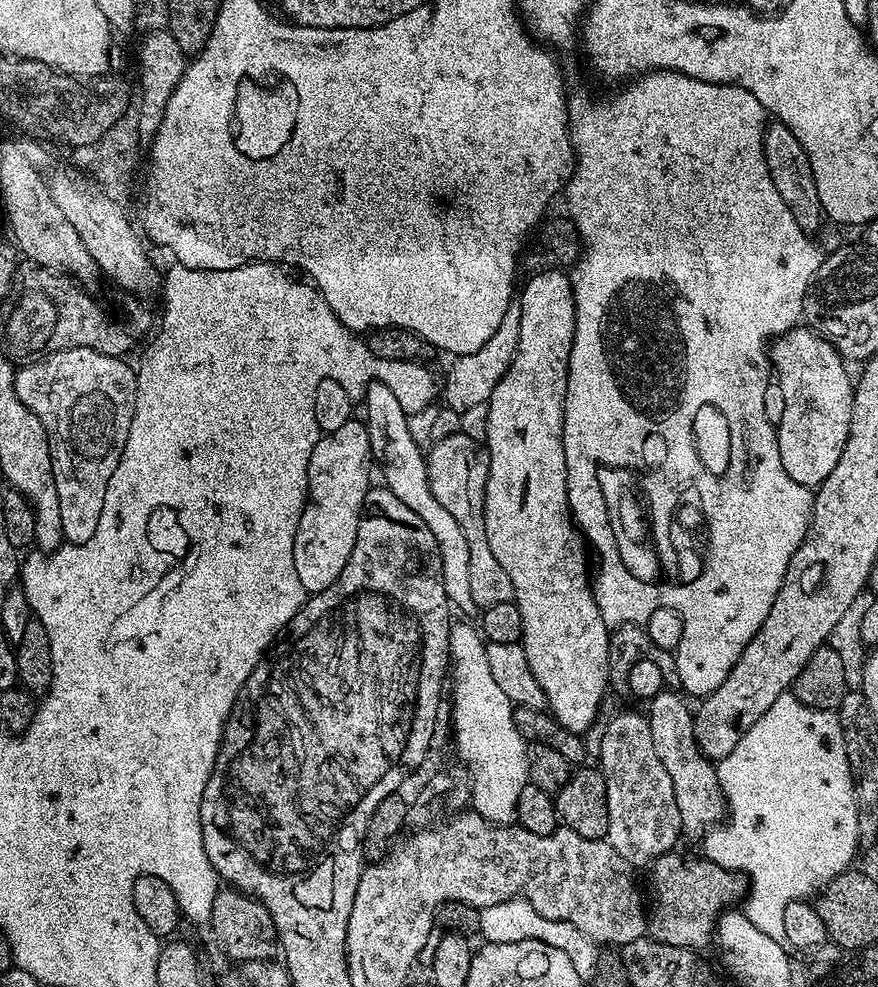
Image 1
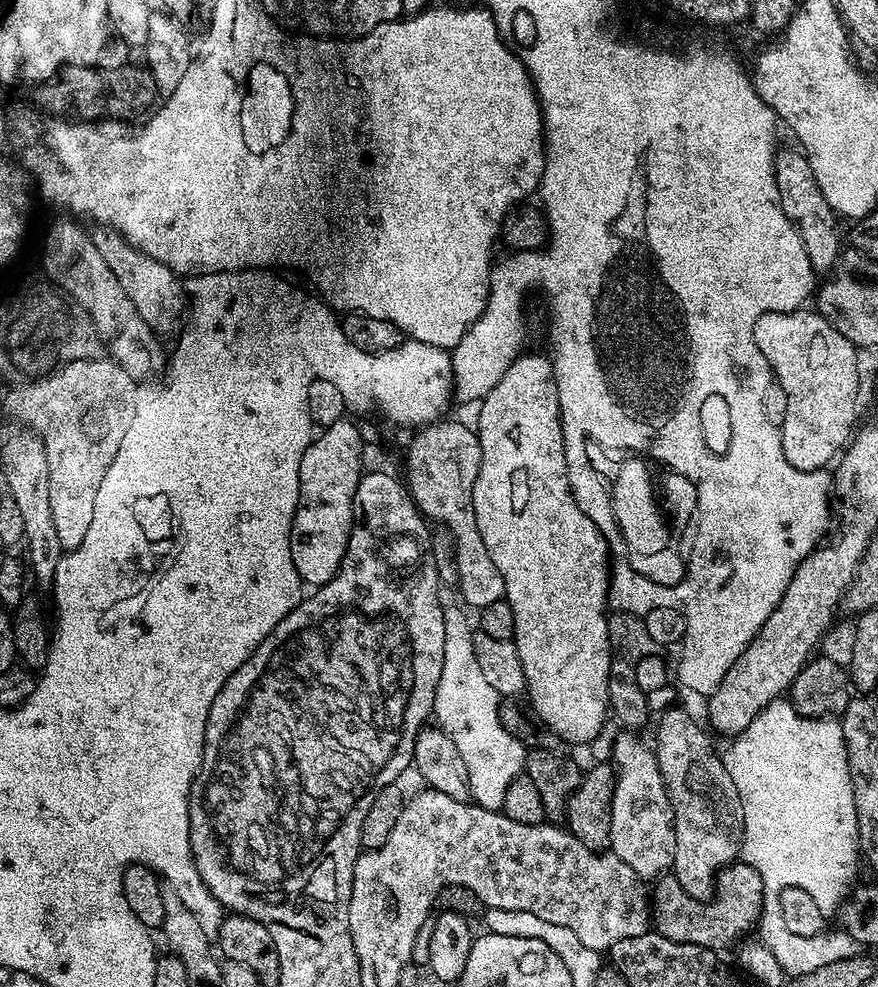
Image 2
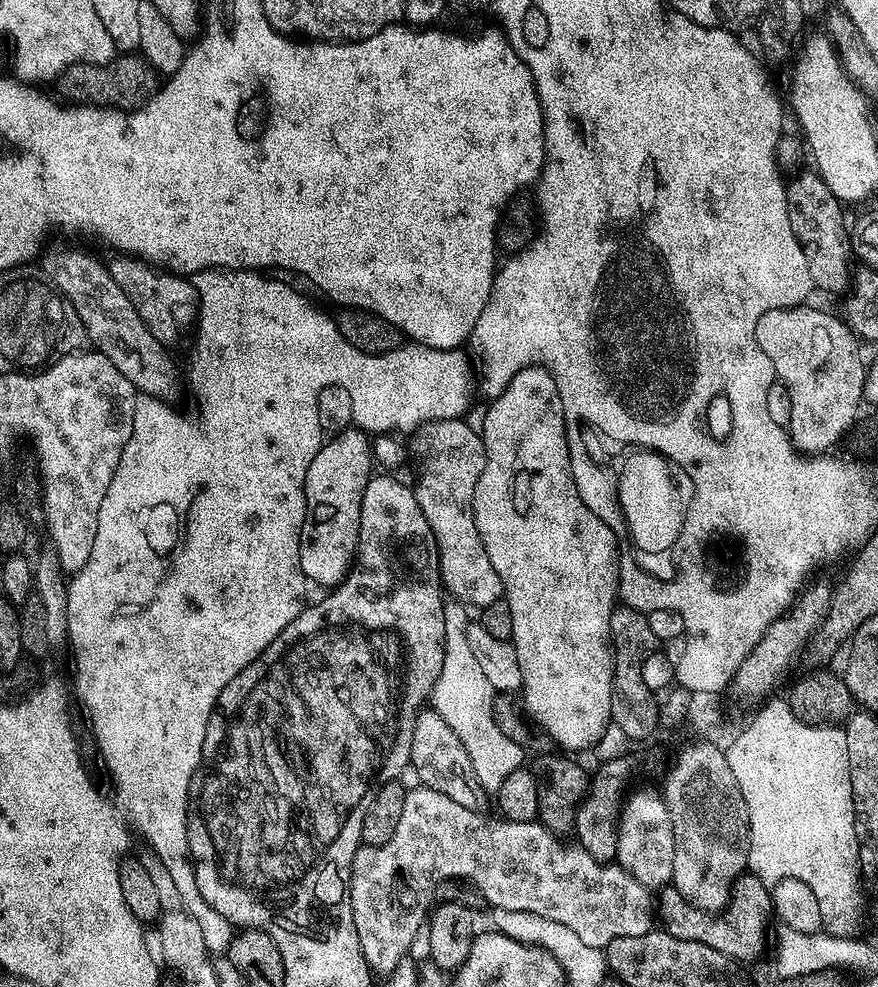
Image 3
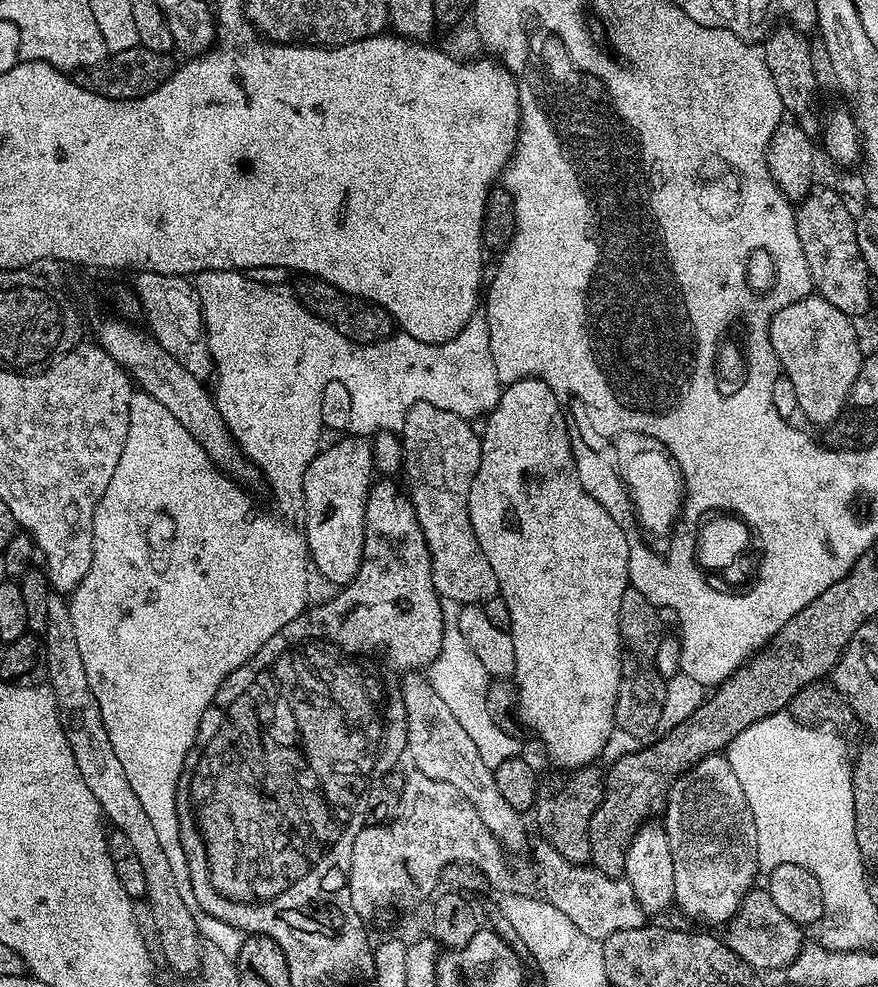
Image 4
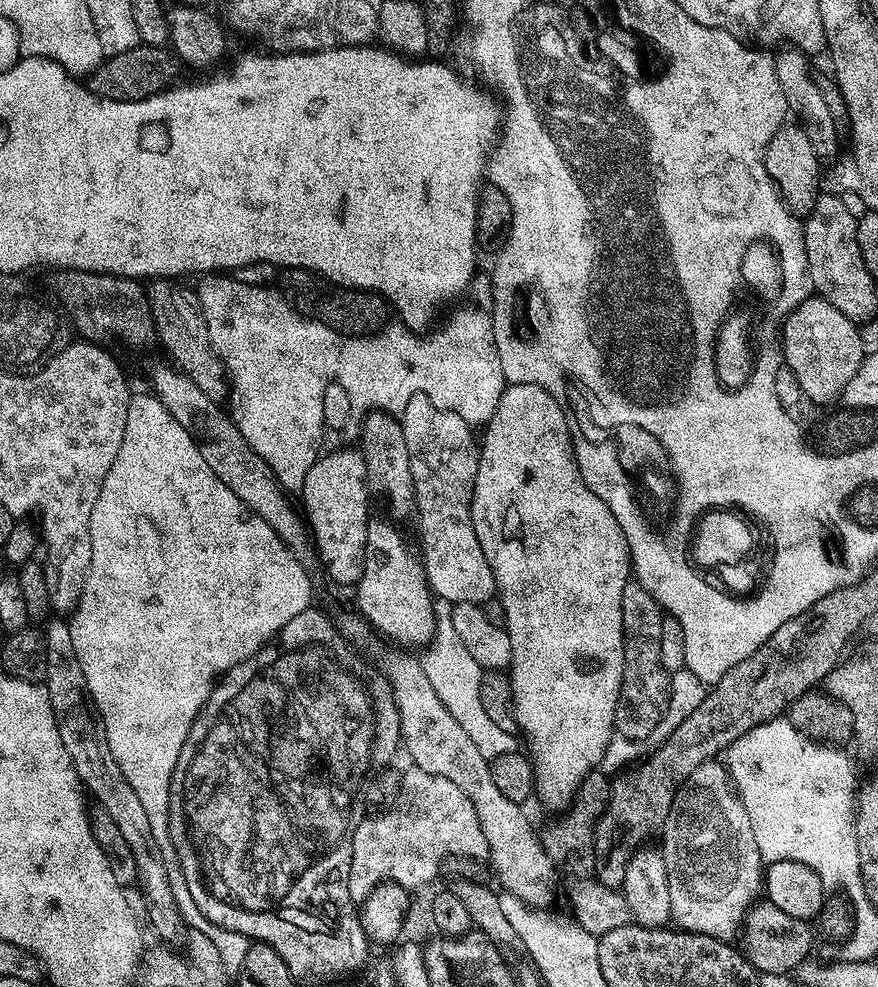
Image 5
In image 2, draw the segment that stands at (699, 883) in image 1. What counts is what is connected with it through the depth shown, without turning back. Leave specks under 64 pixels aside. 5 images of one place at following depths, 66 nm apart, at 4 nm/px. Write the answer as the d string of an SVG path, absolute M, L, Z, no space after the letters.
M733 863L719 873L711 901L695 900L677 882L675 875L665 874L655 881L650 892L651 919L655 931L674 942L686 942L713 950L728 948L739 936L755 929L763 913L762 878L748 864Z

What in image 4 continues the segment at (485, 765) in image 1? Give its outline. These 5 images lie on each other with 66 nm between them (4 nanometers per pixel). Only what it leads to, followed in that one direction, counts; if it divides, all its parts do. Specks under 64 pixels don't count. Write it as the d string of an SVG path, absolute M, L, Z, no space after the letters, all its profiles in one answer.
M440 597L442 606L442 622L444 623L444 637L442 638L442 648L438 650L438 656L434 662L428 665L426 675L430 686L434 686L434 694L446 702L450 714L458 718L458 723L466 734L470 734L470 742L474 742L475 749L478 750L482 762L486 766L495 770L506 762L506 758L514 758L521 755L520 740L517 737L505 734L494 726L494 718L490 718L490 710L486 710L486 690L490 683L490 677L486 666L474 655L474 650L470 650L470 645L466 643L466 638L462 638L462 630L458 630L458 614L462 605L454 602L454 598Z

